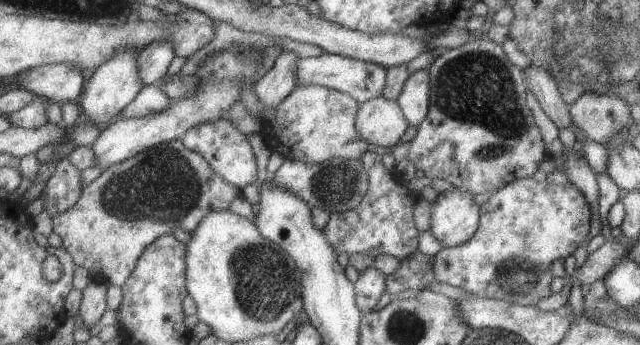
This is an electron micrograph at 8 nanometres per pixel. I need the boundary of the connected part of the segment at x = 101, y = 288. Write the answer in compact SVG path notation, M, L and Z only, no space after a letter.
M93 281L84 290L84 303L82 306L82 319L84 325L91 329L95 327L97 323L101 324L103 315L109 310L108 305L108 290L110 286L102 281Z

